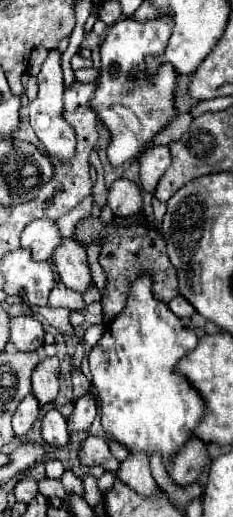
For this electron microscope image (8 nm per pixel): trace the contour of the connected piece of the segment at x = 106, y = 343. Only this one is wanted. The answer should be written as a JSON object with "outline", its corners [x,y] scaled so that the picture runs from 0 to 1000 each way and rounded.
{"outline":[[[618,530],[592,542],[575,542],[541,596],[464,627],[446,650],[386,681],[386,716],[395,716],[386,758],[429,778],[438,828],[464,839],[464,847],[506,851],[558,874],[618,870],[627,878],[652,878],[661,870],[678,870],[695,878],[695,894],[721,897],[730,882],[815,847],[824,832],[850,824],[876,797],[876,778],[858,762],[815,747],[798,731],[747,720],[755,700],[807,681],[824,681],[841,665],[850,665],[841,646],[790,634],[773,615],[747,611],[747,603],[730,603],[730,596],[704,584],[661,580],[644,534]]]}

